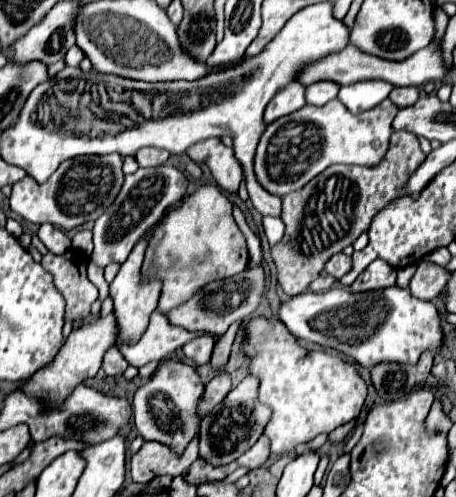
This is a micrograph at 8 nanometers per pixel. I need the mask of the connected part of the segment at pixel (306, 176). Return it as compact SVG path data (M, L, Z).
M332 99L322 107L306 105L298 113L290 113L270 123L256 149L254 173L258 183L266 191L282 197L284 193L302 189L310 179L334 163L364 167L378 165L382 153L386 153L396 111L398 109L386 99L374 109L352 115L338 99Z

